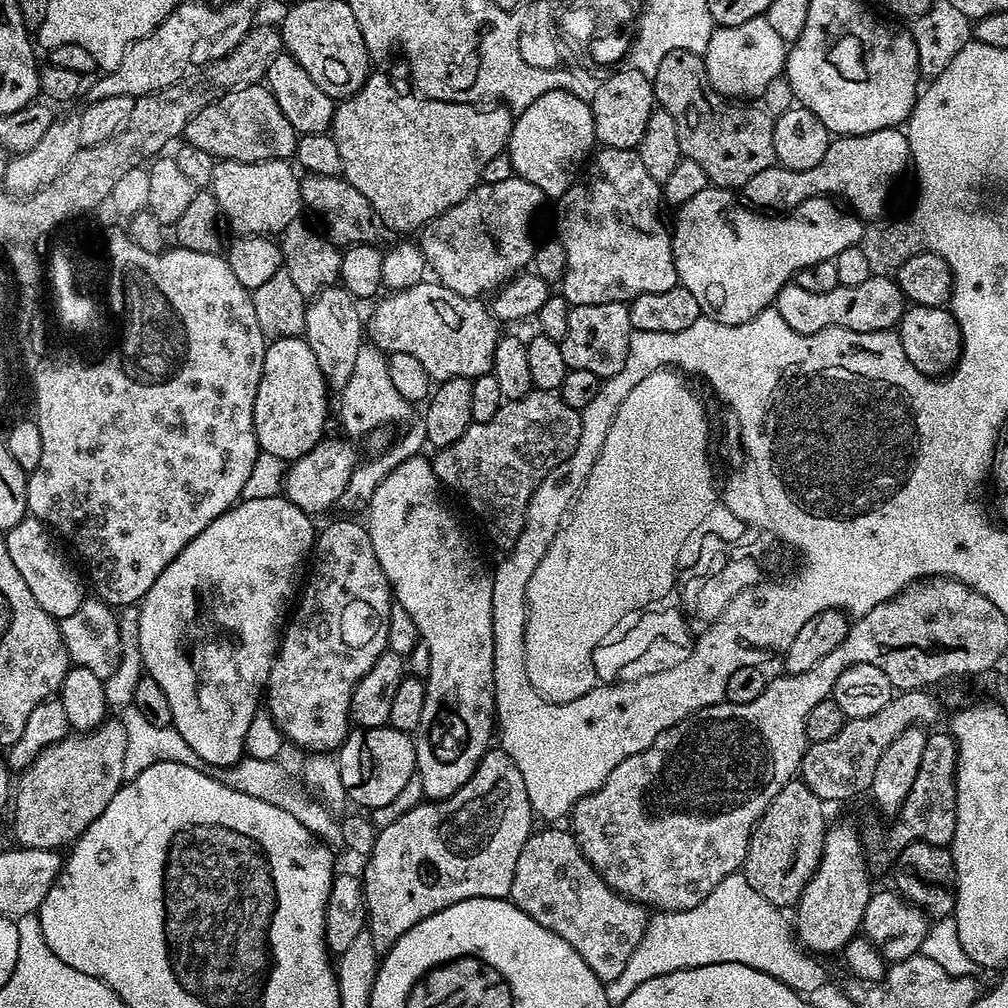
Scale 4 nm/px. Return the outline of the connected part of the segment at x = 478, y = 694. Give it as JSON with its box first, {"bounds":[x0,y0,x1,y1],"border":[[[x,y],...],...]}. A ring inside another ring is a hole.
{"bounds":[366,454,496,800],"border":[[[417,454],[406,458],[395,468],[386,478],[382,480],[378,486],[378,490],[374,490],[372,499],[366,505],[366,513],[368,512],[368,520],[366,519],[366,527],[370,538],[374,542],[374,554],[378,554],[378,562],[382,566],[382,570],[386,574],[388,584],[394,593],[395,603],[402,606],[402,610],[410,613],[410,618],[414,618],[414,626],[418,626],[421,641],[426,646],[426,650],[430,650],[430,674],[426,677],[426,706],[422,706],[422,722],[414,736],[416,746],[416,771],[418,784],[420,780],[420,788],[425,792],[428,800],[445,800],[450,798],[450,794],[454,794],[464,785],[474,774],[474,770],[478,766],[478,762],[483,758],[485,752],[489,751],[490,744],[488,739],[494,736],[494,721],[496,719],[496,691],[494,690],[494,626],[492,619],[494,618],[494,586],[492,585],[492,572],[490,568],[480,561],[480,556],[476,553],[476,548],[472,545],[470,537],[464,533],[462,525],[456,521],[454,513],[448,509],[446,501],[440,497],[442,493],[442,485],[438,477],[432,469],[432,461],[424,454]]]}

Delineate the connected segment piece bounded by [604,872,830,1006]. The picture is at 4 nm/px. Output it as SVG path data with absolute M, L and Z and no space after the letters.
M731 872L729 876L722 878L722 882L718 882L718 886L714 886L714 890L710 890L710 894L706 894L706 898L702 898L702 902L698 902L698 906L681 912L656 914L649 919L648 928L642 934L642 942L638 942L638 950L634 950L634 954L630 954L630 962L626 962L622 974L618 974L618 978L607 981L604 993L609 1005L619 1006L622 1002L626 1002L626 998L630 998L630 994L634 994L634 990L638 986L642 986L642 982L650 982L650 978L658 978L662 974L670 974L674 970L686 970L726 962L738 962L751 968L757 968L778 978L778 982L790 986L794 991L809 994L818 986L829 983L830 976L828 976L827 970L822 965L815 964L812 961L815 959L801 947L794 935L794 928L789 917L787 920L784 915L785 913L775 904L762 898L762 894L758 894L758 890L754 890L754 886L750 886L750 882L743 874Z

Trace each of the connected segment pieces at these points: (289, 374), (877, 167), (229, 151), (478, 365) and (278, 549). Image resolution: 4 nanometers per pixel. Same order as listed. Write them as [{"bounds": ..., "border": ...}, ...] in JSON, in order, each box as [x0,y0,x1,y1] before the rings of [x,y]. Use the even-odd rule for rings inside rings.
[{"bounds":[254,336,330,462],"border":[[[295,336],[273,340],[265,347],[262,378],[254,398],[254,430],[259,451],[291,462],[302,458],[315,444],[325,439],[330,389],[314,350],[308,341]]]},{"bounds":[742,128,909,222],"border":[[[900,128],[874,130],[861,136],[842,136],[829,143],[826,158],[822,158],[818,166],[810,166],[810,170],[767,168],[744,184],[742,196],[753,209],[768,214],[787,214],[810,198],[826,196],[843,202],[861,220],[871,222],[883,214],[892,183],[909,164],[908,138]]]},{"bounds":[183,83,298,162],"border":[[[263,83],[246,84],[242,88],[234,88],[219,96],[210,106],[203,108],[198,115],[190,118],[184,128],[183,139],[190,146],[198,146],[198,150],[206,150],[206,154],[215,156],[217,160],[233,160],[234,162],[266,162],[267,160],[288,160],[295,157],[298,133],[286,117],[278,102],[274,102],[274,94]]]},{"bounds":[370,282,502,382],"border":[[[425,282],[418,286],[410,286],[401,292],[385,295],[377,299],[375,304],[376,309],[372,312],[372,328],[370,324],[370,340],[381,352],[414,354],[414,358],[418,358],[418,362],[426,366],[426,374],[433,382],[459,376],[473,381],[478,376],[491,373],[494,350],[500,341],[502,329],[493,316],[491,307],[483,299],[454,294],[454,290],[439,282]]]},{"bounds":[138,494,318,769],"border":[[[277,494],[270,498],[241,499],[233,504],[230,510],[226,510],[218,518],[214,518],[214,522],[210,522],[210,526],[206,526],[206,530],[202,530],[202,534],[198,534],[181,550],[178,558],[174,558],[174,562],[170,562],[170,566],[166,566],[166,570],[162,570],[162,574],[158,574],[158,582],[154,582],[154,586],[150,586],[150,590],[138,605],[140,614],[138,644],[143,671],[150,678],[154,678],[154,682],[158,682],[158,686],[162,686],[162,690],[166,694],[166,702],[170,702],[171,726],[182,734],[182,738],[194,750],[194,753],[198,754],[200,761],[205,765],[213,764],[213,769],[229,768],[238,763],[245,755],[244,740],[248,736],[250,722],[254,718],[254,714],[261,707],[262,693],[268,683],[272,662],[276,659],[278,629],[285,623],[290,612],[290,605],[298,592],[296,575],[299,574],[303,564],[305,567],[316,543],[318,532],[315,527],[312,529],[312,520],[313,517],[309,513],[294,506],[294,502],[290,502],[288,497],[283,494]]]}]

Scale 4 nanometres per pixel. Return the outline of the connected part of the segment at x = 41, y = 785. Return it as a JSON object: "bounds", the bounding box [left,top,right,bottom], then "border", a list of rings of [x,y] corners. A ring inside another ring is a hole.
{"bounds":[12,718,127,850],"border":[[[114,718],[105,719],[103,724],[100,724],[92,732],[82,732],[79,734],[69,734],[64,739],[59,740],[58,743],[52,744],[49,748],[44,750],[38,756],[35,762],[30,767],[23,769],[19,773],[20,776],[20,789],[18,787],[14,792],[14,806],[16,802],[16,809],[12,812],[12,828],[16,831],[15,843],[22,848],[55,848],[57,850],[63,849],[65,846],[71,845],[73,842],[83,834],[84,831],[90,826],[90,822],[94,822],[94,818],[98,818],[98,814],[102,814],[102,810],[106,810],[106,806],[110,806],[110,798],[114,798],[114,794],[120,785],[125,783],[123,776],[123,762],[127,746],[127,734],[121,721]]]}

